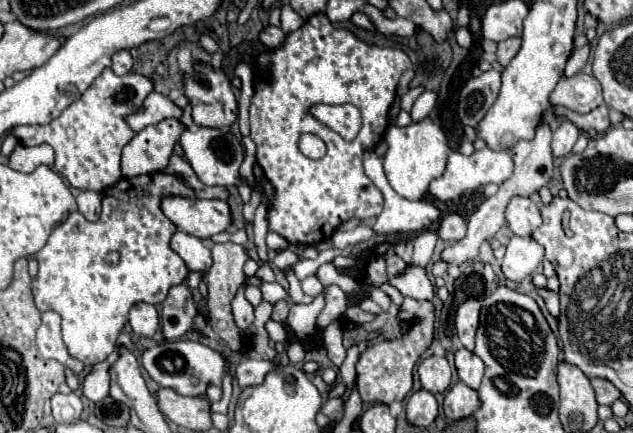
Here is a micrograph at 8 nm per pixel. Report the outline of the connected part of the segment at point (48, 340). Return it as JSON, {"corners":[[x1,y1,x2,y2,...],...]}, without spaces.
{"corners":[[56,311,42,313,42,325,36,329,36,347,44,359,60,361,64,365,64,375,66,368,72,369,76,375,79,375,84,372,85,366,82,361,76,361,68,353,62,339,61,321]]}

